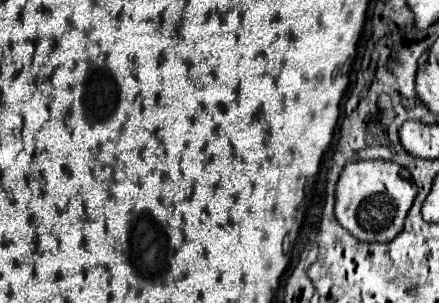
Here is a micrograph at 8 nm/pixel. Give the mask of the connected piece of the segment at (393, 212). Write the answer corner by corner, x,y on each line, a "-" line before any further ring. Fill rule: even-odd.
391,160
347,162
337,182
335,216
339,224
363,242
389,242
405,224
405,216
417,196
417,184
407,168

